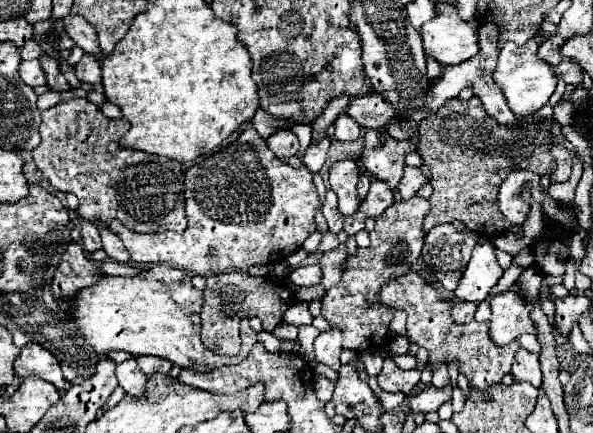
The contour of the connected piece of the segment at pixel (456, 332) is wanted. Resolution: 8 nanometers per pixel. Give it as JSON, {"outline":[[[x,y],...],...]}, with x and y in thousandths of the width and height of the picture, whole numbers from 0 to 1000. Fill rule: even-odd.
{"outline":[[[690,628],[683,637],[676,637],[673,647],[653,651],[642,665],[642,693],[646,702],[659,707],[659,711],[673,711],[686,721],[686,781],[690,790],[700,790],[713,804],[723,808],[723,841],[730,841],[730,850],[744,836],[744,831],[771,831],[777,836],[774,859],[781,859],[798,896],[821,896],[828,887],[845,882],[845,868],[855,864],[862,855],[865,841],[865,822],[875,808],[875,790],[862,790],[855,799],[835,799],[828,794],[825,781],[825,758],[821,744],[794,744],[794,748],[781,748],[771,753],[761,739],[761,707],[754,693],[747,693],[740,684],[740,674],[723,661],[703,628]]]}

